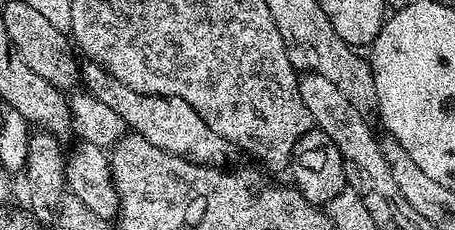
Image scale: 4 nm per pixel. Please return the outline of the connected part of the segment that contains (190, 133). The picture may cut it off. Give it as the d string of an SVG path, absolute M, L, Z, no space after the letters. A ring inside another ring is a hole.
M94 63L82 66L81 81L86 92L101 99L101 103L106 103L112 111L117 111L117 115L121 115L121 119L127 124L128 130L149 139L153 147L161 147L161 151L169 151L198 165L223 167L228 164L227 160L230 159L231 153L233 154L233 146L221 135L217 135L217 131L213 131L213 127L209 127L205 119L201 119L201 115L197 115L197 111L193 111L193 107L185 103L185 99L158 97L133 91L133 87L125 87L121 79L113 79L109 71Z

